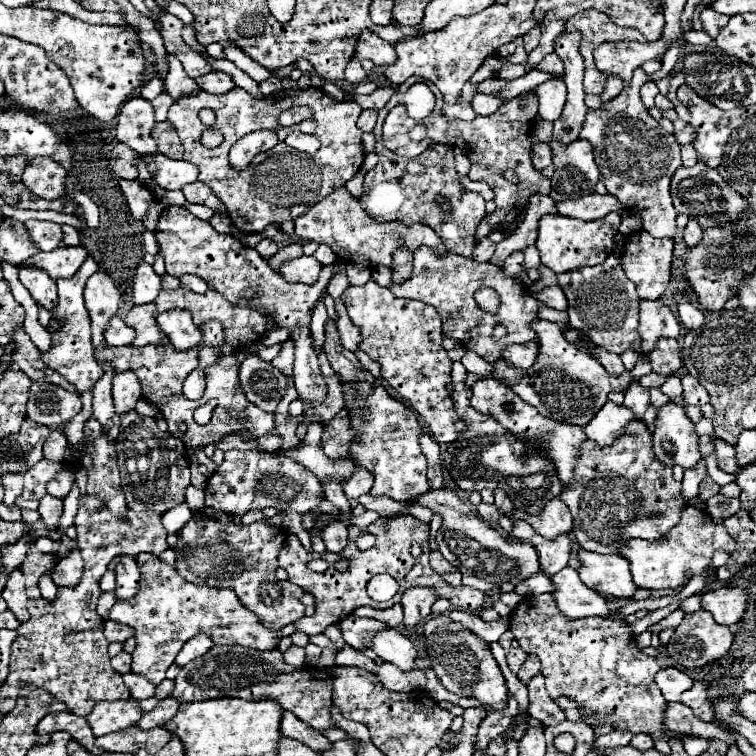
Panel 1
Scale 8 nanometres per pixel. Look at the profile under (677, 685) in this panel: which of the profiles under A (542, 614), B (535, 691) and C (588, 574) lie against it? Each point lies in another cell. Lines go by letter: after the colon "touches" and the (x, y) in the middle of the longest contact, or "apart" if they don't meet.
A: touches (658, 686)
B: apart
C: apart

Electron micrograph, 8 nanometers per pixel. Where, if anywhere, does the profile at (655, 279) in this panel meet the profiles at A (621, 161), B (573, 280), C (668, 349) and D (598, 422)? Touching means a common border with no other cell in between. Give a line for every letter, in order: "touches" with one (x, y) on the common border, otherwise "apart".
A: touches (656, 236)
B: touches (628, 278)
C: apart
D: apart

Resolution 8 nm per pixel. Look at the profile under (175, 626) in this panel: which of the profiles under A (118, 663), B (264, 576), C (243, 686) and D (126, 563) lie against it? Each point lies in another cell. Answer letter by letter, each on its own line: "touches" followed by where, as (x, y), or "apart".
A: touches (130, 662)
B: touches (232, 591)
C: touches (245, 646)
D: touches (139, 582)

